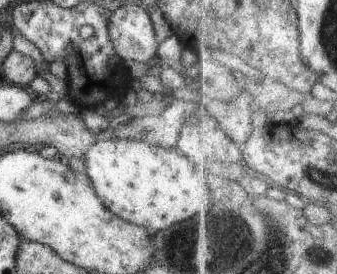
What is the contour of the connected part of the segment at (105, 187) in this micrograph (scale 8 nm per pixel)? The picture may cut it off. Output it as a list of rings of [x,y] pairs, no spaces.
[[[96,140],[85,154],[86,174],[93,184],[97,196],[115,216],[128,223],[146,228],[151,235],[161,232],[173,224],[193,218],[200,212],[211,212],[215,196],[211,188],[210,166],[192,160],[188,155],[177,152],[177,148],[163,148],[138,140]]]

